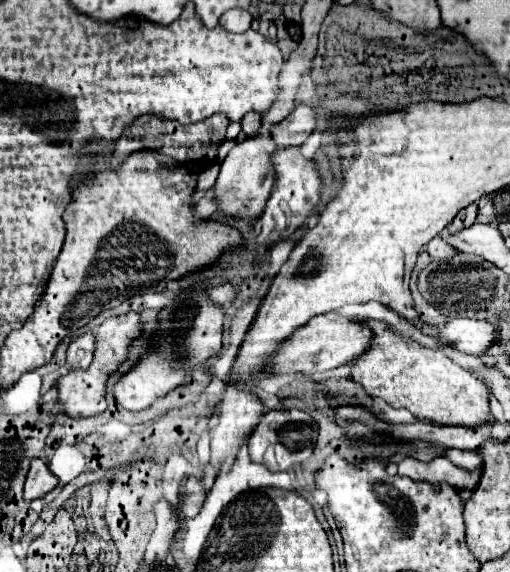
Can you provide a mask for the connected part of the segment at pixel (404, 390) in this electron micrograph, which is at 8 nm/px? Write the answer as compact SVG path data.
M363 318L363 320L365 320L365 324L369 324L373 328L373 348L369 348L369 352L365 356L361 356L361 358L357 358L357 362L353 362L351 378L355 382L359 382L371 396L381 398L383 402L387 402L393 408L405 408L405 410L409 410L417 418L433 420L433 422L437 422L441 426L477 428L477 426L493 422L491 404L489 404L491 392L471 372L467 372L461 366L457 366L441 350L425 348L425 346L421 346L417 342L405 342L401 336L397 336L395 332L391 332L379 320L371 320L371 318Z

